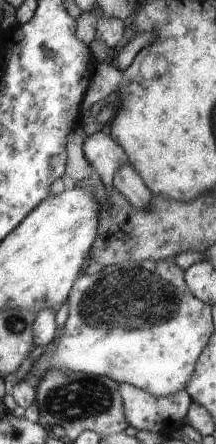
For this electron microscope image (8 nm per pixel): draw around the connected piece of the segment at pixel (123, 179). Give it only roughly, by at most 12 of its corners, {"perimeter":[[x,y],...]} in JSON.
{"perimeter":[[130,163],[114,171],[113,187],[137,209],[151,191]]}

